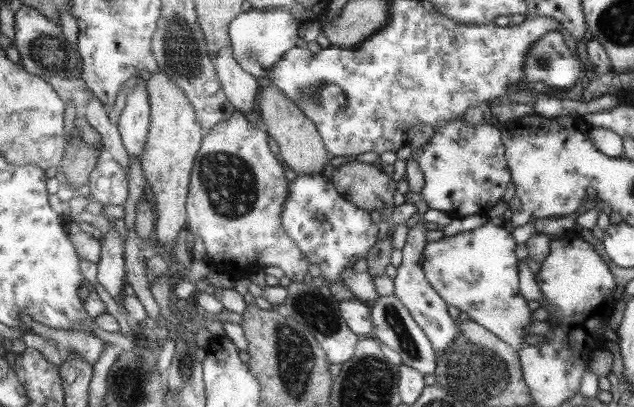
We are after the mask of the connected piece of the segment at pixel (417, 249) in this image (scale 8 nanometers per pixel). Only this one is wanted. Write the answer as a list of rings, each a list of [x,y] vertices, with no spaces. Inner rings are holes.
[[[414,221],[410,223],[410,231],[402,249],[403,257],[401,265],[397,268],[397,276],[394,280],[393,296],[397,297],[403,302],[403,305],[410,311],[412,318],[419,324],[419,327],[425,332],[425,335],[431,340],[431,345],[435,350],[435,355],[443,354],[445,348],[449,347],[457,336],[461,335],[461,323],[453,321],[447,313],[447,304],[433,289],[431,283],[422,267],[421,261],[422,253],[424,253],[425,245],[427,245],[427,237],[429,227],[427,225],[418,225]]]

